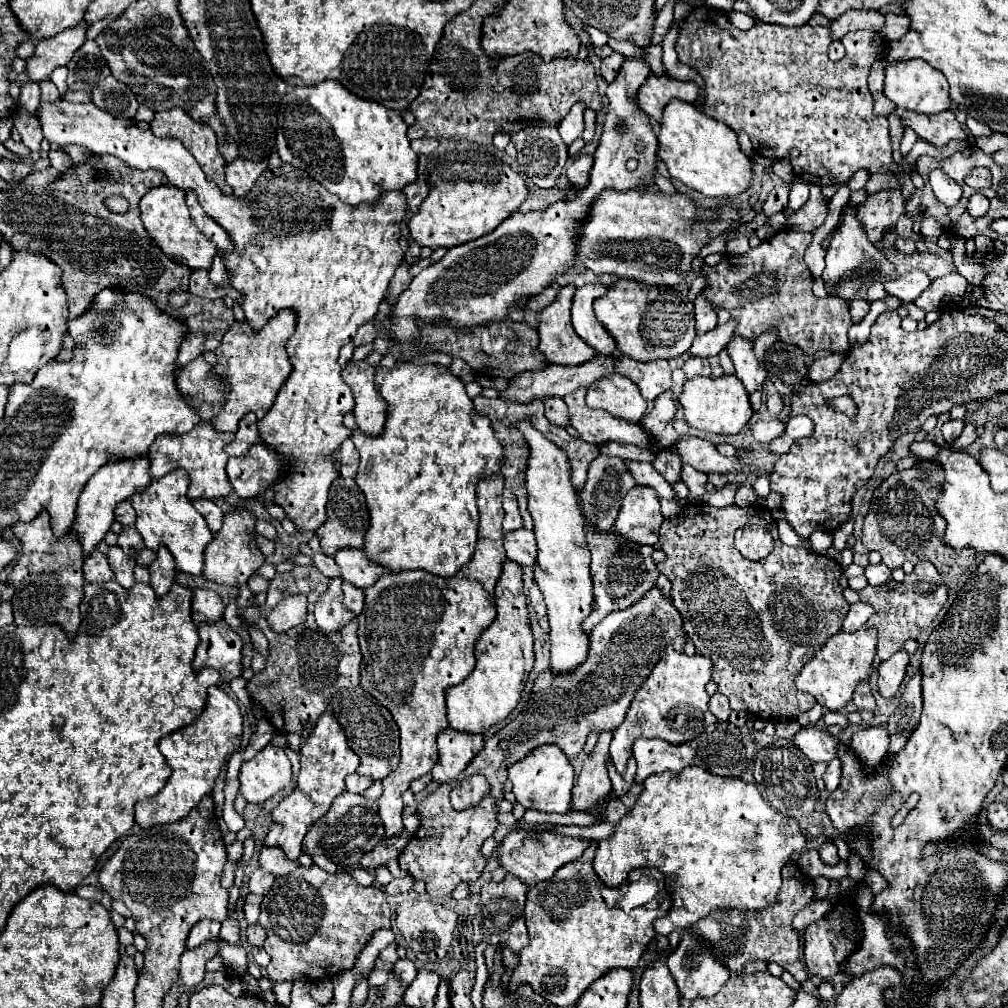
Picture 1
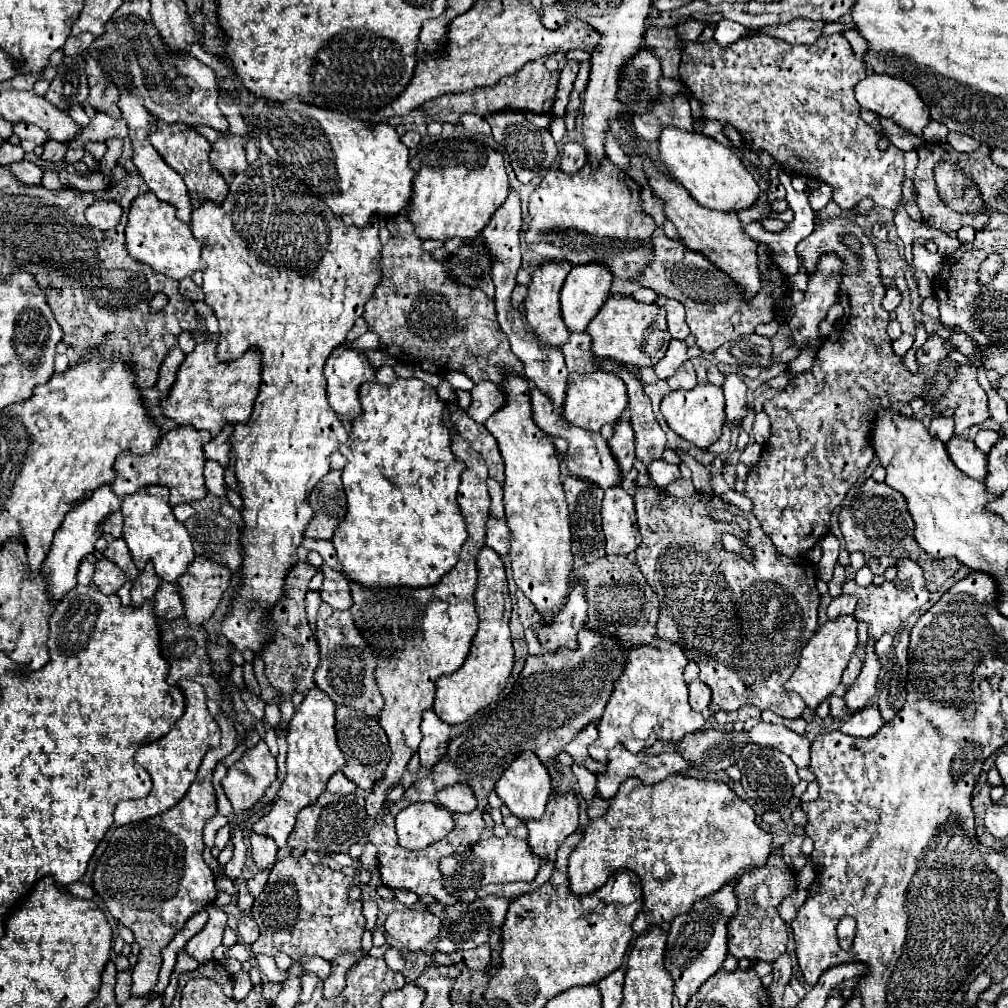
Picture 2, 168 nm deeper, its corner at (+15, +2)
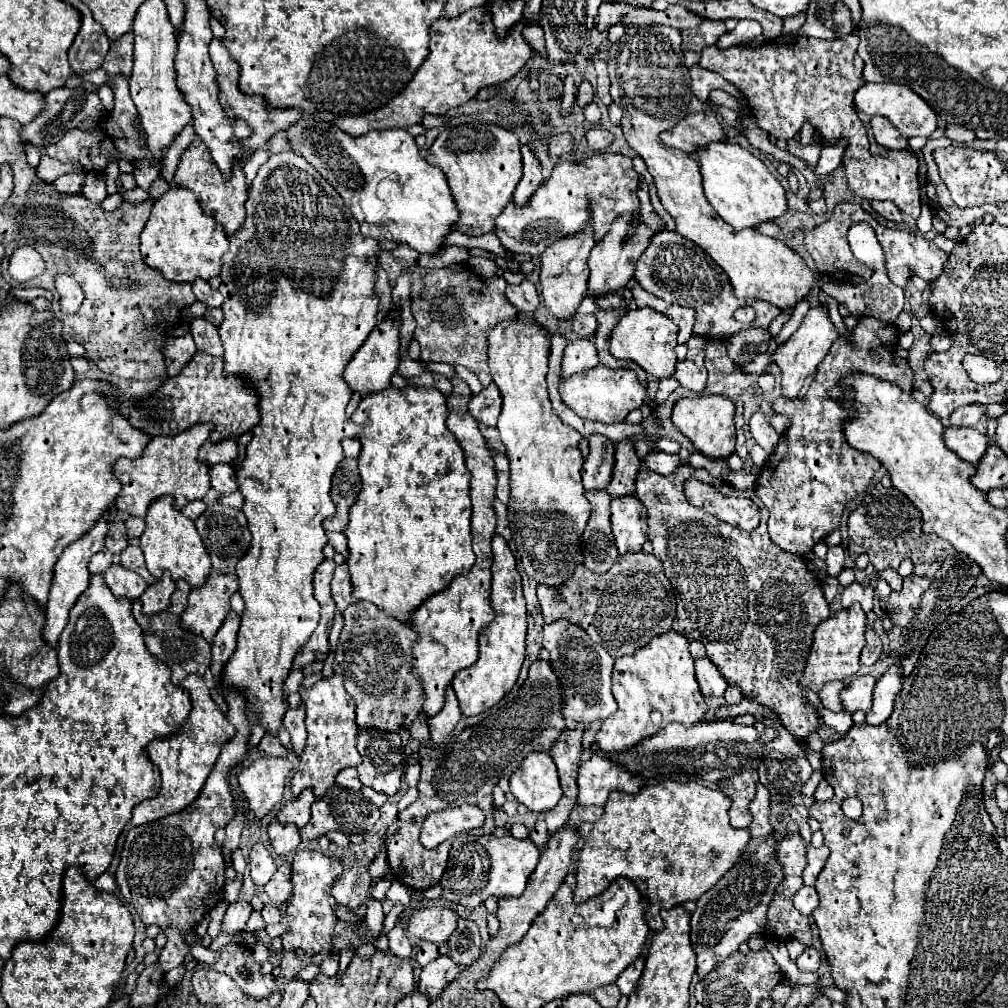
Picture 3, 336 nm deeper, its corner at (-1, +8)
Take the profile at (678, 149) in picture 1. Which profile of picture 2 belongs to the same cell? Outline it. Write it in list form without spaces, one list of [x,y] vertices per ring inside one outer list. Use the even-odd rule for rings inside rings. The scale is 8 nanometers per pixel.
[[[674,126],[664,128],[658,142],[660,158],[668,174],[676,182],[680,182],[700,206],[720,212],[738,212],[754,206],[754,202],[758,200],[760,188],[732,148],[724,148],[714,138],[708,138],[704,134],[686,132]]]

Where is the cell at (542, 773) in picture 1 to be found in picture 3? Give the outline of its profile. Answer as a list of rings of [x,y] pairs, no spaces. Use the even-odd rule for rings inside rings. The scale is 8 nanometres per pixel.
[[[532,752],[510,776],[510,792],[532,812],[548,812],[562,798],[558,772],[548,752]]]

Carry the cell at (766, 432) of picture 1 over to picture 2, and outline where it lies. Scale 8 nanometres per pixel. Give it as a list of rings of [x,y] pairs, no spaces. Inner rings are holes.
[[[844,218],[826,220],[818,224],[814,232],[796,246],[796,256],[800,258],[806,274],[816,272],[816,266],[824,254],[836,254],[844,262],[840,270],[840,276],[842,276],[840,306],[846,310],[846,320],[842,316],[840,320],[834,322],[834,330],[830,338],[826,338],[822,346],[818,348],[812,368],[808,372],[794,376],[792,382],[778,396],[764,402],[764,412],[770,418],[772,434],[770,434],[768,446],[764,446],[762,450],[760,460],[752,466],[746,478],[746,492],[744,492],[752,500],[752,514],[760,522],[764,534],[772,540],[776,550],[786,556],[800,556],[802,552],[816,546],[830,532],[828,526],[830,526],[832,510],[844,500],[848,490],[866,472],[868,464],[874,458],[870,448],[870,426],[872,426],[876,408],[902,410],[906,404],[910,404],[912,398],[920,398],[922,392],[926,390],[928,380],[940,370],[938,362],[942,358],[948,358],[948,352],[954,350],[952,344],[942,342],[940,336],[930,336],[922,344],[922,348],[916,352],[920,372],[910,374],[902,366],[902,358],[892,352],[892,342],[886,334],[888,312],[882,310],[880,306],[880,300],[886,294],[886,286],[882,282],[880,262],[870,238],[852,220],[844,220]],[[844,232],[854,234],[862,242],[860,258],[854,256],[840,242],[840,234]]]

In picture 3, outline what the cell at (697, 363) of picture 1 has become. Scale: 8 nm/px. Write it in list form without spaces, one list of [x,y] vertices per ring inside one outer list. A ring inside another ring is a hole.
[[[694,356],[690,360],[676,364],[676,380],[680,382],[680,386],[686,386],[694,392],[706,390],[706,376],[708,376],[708,370],[704,366],[702,356]]]

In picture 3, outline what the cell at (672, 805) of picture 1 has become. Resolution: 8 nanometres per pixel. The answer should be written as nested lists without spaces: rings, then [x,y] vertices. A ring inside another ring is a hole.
[[[664,780],[656,786],[646,786],[636,794],[612,792],[608,804],[604,806],[604,816],[594,824],[586,844],[580,850],[574,900],[586,902],[588,898],[602,894],[618,876],[626,876],[638,886],[642,896],[648,898],[650,908],[646,912],[646,922],[654,932],[658,932],[662,926],[662,908],[670,910],[686,900],[698,900],[740,860],[740,856],[744,856],[746,846],[750,844],[750,830],[734,828],[730,824],[730,806],[732,800],[722,790],[708,788],[698,782]]]

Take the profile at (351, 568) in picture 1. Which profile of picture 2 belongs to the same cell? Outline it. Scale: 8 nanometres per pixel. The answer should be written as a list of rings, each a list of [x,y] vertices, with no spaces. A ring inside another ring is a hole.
[[[304,538],[302,542],[308,550],[316,550],[322,558],[324,558],[324,564],[328,564],[332,570],[342,570],[338,560],[336,560],[336,550],[334,550],[334,544],[330,540],[312,540],[312,538]]]

